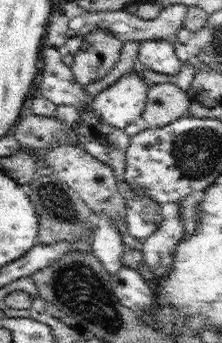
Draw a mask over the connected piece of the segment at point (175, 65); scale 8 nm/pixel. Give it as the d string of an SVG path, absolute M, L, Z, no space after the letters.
M149 39L139 43L138 61L157 73L175 76L182 67L170 39Z

